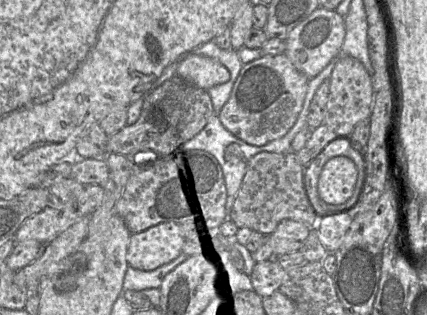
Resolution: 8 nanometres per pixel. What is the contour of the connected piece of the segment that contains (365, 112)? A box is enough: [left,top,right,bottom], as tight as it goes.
[323,56,372,137]

